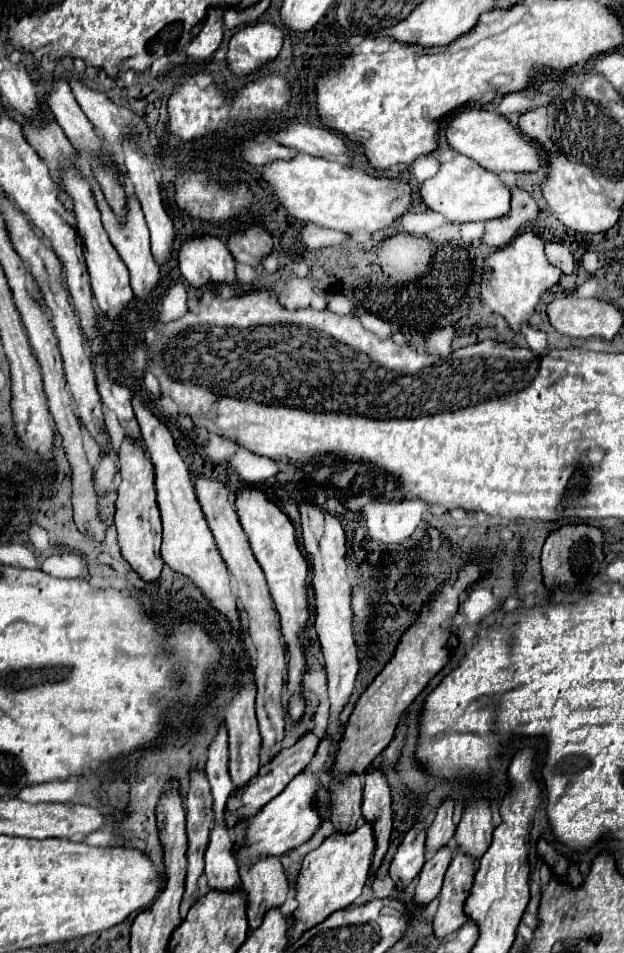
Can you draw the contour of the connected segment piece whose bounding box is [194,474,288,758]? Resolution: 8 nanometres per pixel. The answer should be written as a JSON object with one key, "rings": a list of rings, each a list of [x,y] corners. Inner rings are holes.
{"rings":[[[194,474],[194,490],[196,498],[202,506],[202,512],[206,516],[206,522],[210,526],[210,532],[214,534],[216,546],[226,562],[226,568],[230,570],[234,582],[236,582],[236,596],[240,606],[248,614],[248,632],[250,632],[250,642],[254,648],[254,680],[256,680],[256,716],[258,716],[258,726],[260,726],[260,736],[262,736],[262,748],[270,752],[270,758],[276,756],[282,750],[282,738],[286,730],[286,720],[284,720],[284,704],[282,704],[282,690],[284,690],[284,676],[286,676],[286,648],[282,642],[280,634],[280,618],[274,608],[272,596],[268,592],[268,584],[264,578],[264,572],[260,564],[256,562],[248,538],[238,522],[236,510],[230,502],[230,492],[226,486],[206,474]]]}

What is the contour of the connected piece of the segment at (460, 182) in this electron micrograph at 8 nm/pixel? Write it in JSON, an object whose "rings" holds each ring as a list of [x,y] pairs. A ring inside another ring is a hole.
{"rings":[[[458,154],[454,160],[442,162],[438,174],[420,186],[424,204],[454,222],[476,222],[494,220],[510,212],[510,188],[500,180],[496,172],[490,172],[476,164],[472,158]]]}

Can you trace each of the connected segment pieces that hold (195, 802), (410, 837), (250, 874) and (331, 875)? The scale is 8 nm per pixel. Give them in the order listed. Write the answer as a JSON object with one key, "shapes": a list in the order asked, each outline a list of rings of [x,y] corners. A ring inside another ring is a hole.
{"shapes":[[[[194,770],[190,774],[190,790],[186,796],[186,834],[188,834],[188,874],[186,892],[182,898],[180,912],[186,912],[198,892],[198,878],[204,872],[204,852],[208,836],[214,826],[212,816],[212,794],[204,772]]],[[[414,824],[410,832],[404,836],[392,864],[390,864],[390,878],[396,882],[398,888],[406,888],[414,876],[420,874],[426,862],[426,830],[422,824]]],[[[262,856],[248,866],[240,866],[240,880],[248,894],[248,930],[254,930],[270,908],[282,906],[286,900],[286,874],[276,856]]],[[[364,822],[354,832],[332,832],[322,842],[322,846],[308,852],[298,878],[298,910],[294,912],[296,920],[302,920],[306,928],[310,928],[316,926],[316,922],[326,920],[332,912],[348,908],[362,894],[362,888],[370,874],[374,850],[374,828],[370,822]]]]}

